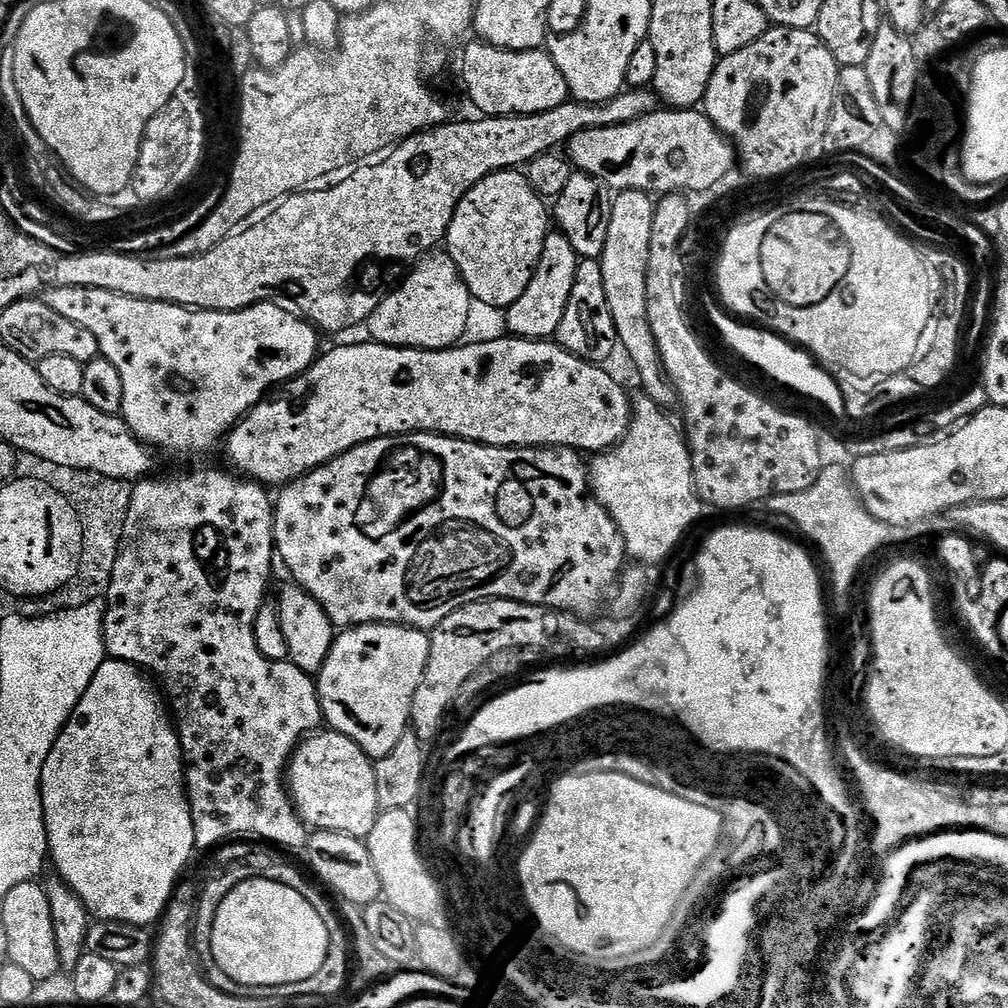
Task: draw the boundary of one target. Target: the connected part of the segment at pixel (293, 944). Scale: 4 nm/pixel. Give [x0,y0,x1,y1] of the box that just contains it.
[212,879,330,986]

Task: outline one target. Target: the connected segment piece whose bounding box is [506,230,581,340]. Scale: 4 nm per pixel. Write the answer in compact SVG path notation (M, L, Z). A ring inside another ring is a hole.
M559 230L549 231L546 242L542 242L542 254L530 278L530 286L526 286L526 290L522 290L522 298L518 298L518 302L514 302L506 310L507 331L522 340L546 340L555 337L558 326L562 326L562 314L566 314L566 302L570 302L570 290L574 286L574 274L580 262L581 257L577 256L574 246L570 244L570 238L566 238Z

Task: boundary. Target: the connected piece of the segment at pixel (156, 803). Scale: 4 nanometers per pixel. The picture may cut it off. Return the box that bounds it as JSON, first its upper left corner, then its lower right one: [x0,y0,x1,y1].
[40,659,197,926]

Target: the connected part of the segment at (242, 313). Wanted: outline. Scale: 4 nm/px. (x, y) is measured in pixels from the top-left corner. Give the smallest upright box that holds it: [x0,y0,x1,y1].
[42,286,321,452]

